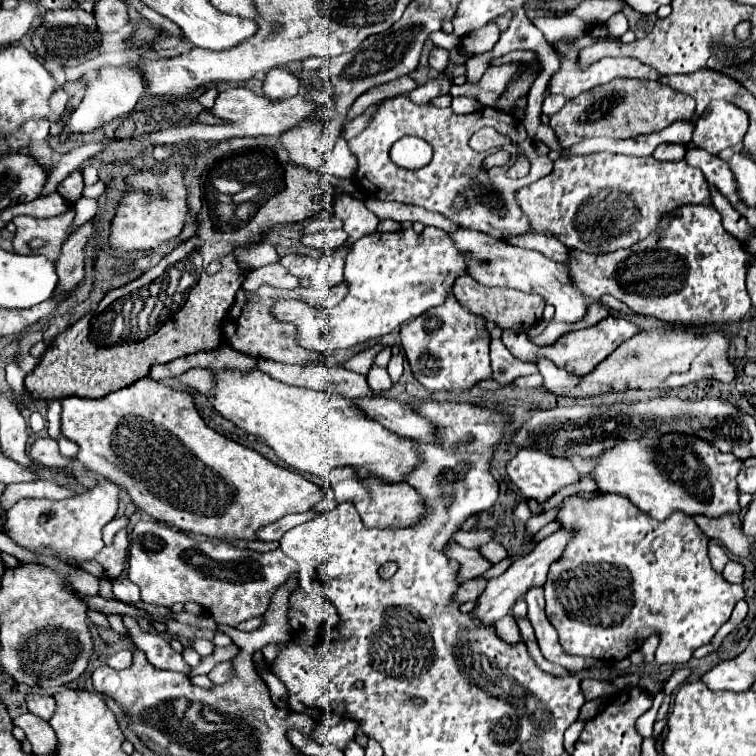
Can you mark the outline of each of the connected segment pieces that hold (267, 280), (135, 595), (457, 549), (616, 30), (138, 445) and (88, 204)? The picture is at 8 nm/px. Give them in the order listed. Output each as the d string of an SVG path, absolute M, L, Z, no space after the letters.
M269 264L257 270L251 270L249 274L245 274L245 282L243 282L243 290L247 292L255 292L261 286L271 286L271 288L297 288L299 286L299 278L291 276L281 264Z
M125 577L112 581L112 592L117 600L128 605L141 601L139 587Z
M449 542L449 544L445 546L445 556L451 558L451 560L467 560L467 548Z
M623 12L613 14L613 16L607 20L607 30L609 30L609 34L611 34L613 38L623 36L623 34L627 32L627 18L625 18L625 14L623 14Z
M149 376L137 380L121 392L105 396L103 400L85 400L77 396L63 398L61 434L79 444L77 460L87 470L103 474L105 466L97 468L95 458L105 458L103 464L113 468L113 472L103 476L123 484L123 490L141 510L167 522L169 526L207 538L255 538L255 532L261 526L277 522L287 514L307 512L323 498L323 490L305 480L301 474L281 468L255 450L227 440L207 428L203 418L197 414L189 392L159 384Z
M79 198L75 202L75 220L73 220L73 226L69 228L67 236L73 234L77 228L81 228L87 220L91 220L91 216L95 214L97 210L97 200L89 200L89 198Z

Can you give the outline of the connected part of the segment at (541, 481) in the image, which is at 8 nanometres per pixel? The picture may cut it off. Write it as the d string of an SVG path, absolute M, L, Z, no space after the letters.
M519 448L507 464L507 474L527 498L537 502L545 502L563 486L581 480L581 474L571 460L553 458L535 448Z

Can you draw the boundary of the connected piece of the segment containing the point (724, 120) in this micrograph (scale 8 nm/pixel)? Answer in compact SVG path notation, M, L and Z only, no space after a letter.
M715 100L697 120L693 142L711 154L717 154L723 148L737 144L745 136L747 126L749 118L741 108L727 100Z

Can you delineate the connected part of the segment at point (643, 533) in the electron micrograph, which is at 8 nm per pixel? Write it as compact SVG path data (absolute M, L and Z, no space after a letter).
M605 494L593 500L581 500L579 496L565 498L559 510L559 520L563 522L563 528L575 528L575 540L571 540L567 552L551 564L543 588L547 618L559 634L559 644L571 656L619 662L633 650L639 650L645 638L659 632L661 642L655 652L655 662L673 666L685 664L699 646L713 640L717 630L729 620L735 604L745 596L741 584L729 584L711 568L707 536L689 516L679 516L675 512L675 520L659 524L659 520L641 512L627 496Z

